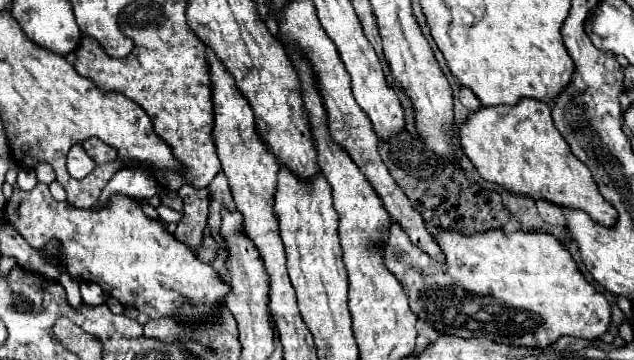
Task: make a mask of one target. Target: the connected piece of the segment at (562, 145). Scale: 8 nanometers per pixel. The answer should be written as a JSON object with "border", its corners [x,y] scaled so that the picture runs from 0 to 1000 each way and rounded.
{"border":[[[820,275],[811,297],[757,297],[729,342],[722,375],[729,419],[767,503],[811,536],[836,542],[839,553],[861,553],[883,575],[918,581],[940,619],[956,631],[968,625],[975,603],[972,581],[943,536],[927,464],[899,425],[896,397],[871,347],[861,281]]]}

